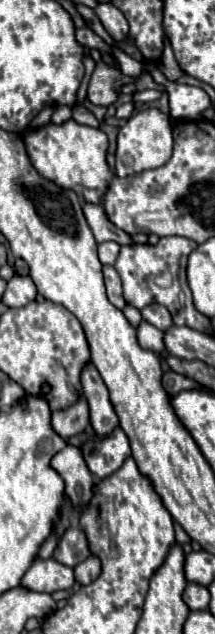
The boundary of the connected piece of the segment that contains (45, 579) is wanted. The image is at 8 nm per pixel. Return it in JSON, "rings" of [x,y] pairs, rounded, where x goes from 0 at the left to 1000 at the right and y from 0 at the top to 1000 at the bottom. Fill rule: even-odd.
{"rings":[[[181,882],[153,885],[135,901],[98,913],[98,926],[135,932],[191,932],[191,935],[247,935],[274,929],[330,929],[349,920],[340,897],[284,891],[247,882]]]}

